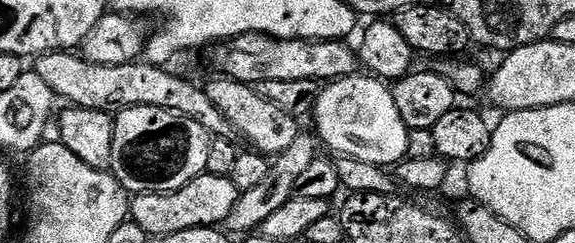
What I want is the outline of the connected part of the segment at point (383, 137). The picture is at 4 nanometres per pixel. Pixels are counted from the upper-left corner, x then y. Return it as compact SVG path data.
M356 73L328 82L320 90L319 100L313 112L314 119L314 134L324 148L332 147L336 156L348 155L350 159L369 161L384 169L394 168L408 158L409 132L405 121L401 121L401 113L397 113L397 101L393 101L391 87L370 73Z

